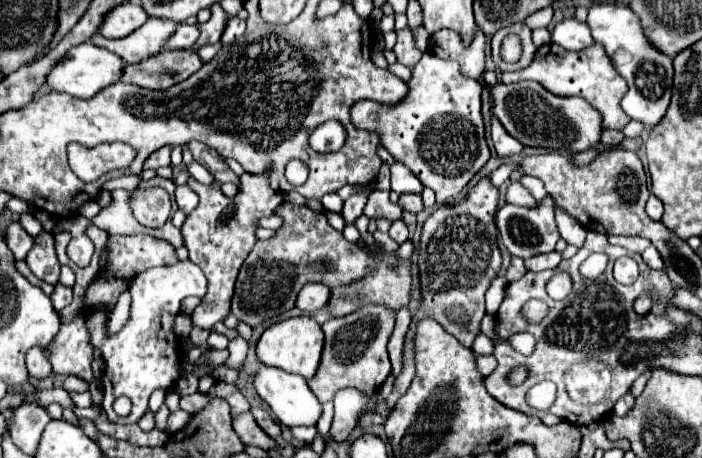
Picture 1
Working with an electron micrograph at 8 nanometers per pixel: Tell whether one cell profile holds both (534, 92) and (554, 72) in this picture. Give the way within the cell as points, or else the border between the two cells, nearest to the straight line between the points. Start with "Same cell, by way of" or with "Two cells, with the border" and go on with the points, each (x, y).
Two cells, with the border (502, 82), (514, 84), (521, 80), (532, 80), (540, 83), (551, 94), (585, 99), (588, 103), (592, 104), (592, 107), (601, 111), (603, 128)

